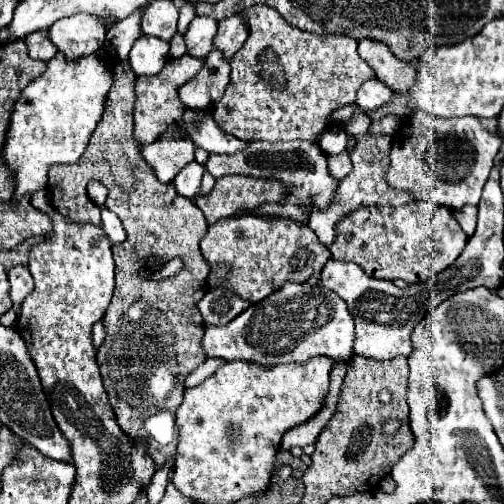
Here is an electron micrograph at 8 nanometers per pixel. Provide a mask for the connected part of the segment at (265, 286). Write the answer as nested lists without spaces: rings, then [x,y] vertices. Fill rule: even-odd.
[[[252,214],[216,222],[208,228],[200,248],[208,264],[230,264],[232,276],[224,288],[234,290],[240,298],[250,302],[260,302],[288,280],[306,282],[332,258],[330,250],[320,244],[306,222],[300,224],[290,218],[262,218]]]

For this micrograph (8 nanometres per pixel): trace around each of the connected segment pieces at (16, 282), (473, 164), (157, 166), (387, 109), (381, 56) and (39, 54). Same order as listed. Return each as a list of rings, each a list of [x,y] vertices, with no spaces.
[[[14,266],[10,268],[8,272],[8,280],[10,280],[10,294],[12,294],[12,302],[14,302],[14,310],[20,308],[22,300],[32,292],[34,288],[34,280],[32,280],[32,274],[28,272],[26,266]]]
[[[416,112],[392,138],[386,178],[394,188],[410,192],[416,200],[432,200],[452,210],[466,204],[476,206],[500,146],[502,136],[482,128],[474,116],[440,120],[438,116],[428,116],[428,112]]]
[[[176,124],[168,126],[156,142],[142,148],[144,160],[156,170],[160,182],[172,182],[186,164],[194,162],[194,144],[190,140],[176,140],[172,136],[174,130]]]
[[[407,93],[396,94],[394,98],[386,105],[382,106],[378,112],[370,114],[372,121],[379,120],[382,116],[393,114],[395,116],[407,116],[410,113],[410,98]]]
[[[360,40],[358,56],[370,64],[388,88],[396,92],[408,92],[408,88],[412,88],[412,80],[416,80],[416,66],[400,62],[386,44],[376,40]]]
[[[36,32],[24,38],[24,42],[28,44],[28,52],[34,60],[42,60],[48,62],[52,60],[52,56],[56,56],[56,46],[50,42],[46,32]]]

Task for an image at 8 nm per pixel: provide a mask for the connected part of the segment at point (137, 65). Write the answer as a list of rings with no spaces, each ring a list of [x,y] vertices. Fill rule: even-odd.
[[[140,36],[128,56],[130,68],[136,76],[154,76],[158,74],[169,55],[169,44],[156,36]]]

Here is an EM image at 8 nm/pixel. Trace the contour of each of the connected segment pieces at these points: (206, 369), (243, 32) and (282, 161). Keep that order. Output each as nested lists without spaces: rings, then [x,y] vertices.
[[[208,358],[204,364],[200,364],[188,378],[186,378],[186,388],[194,388],[198,384],[202,384],[208,376],[212,376],[220,366],[224,364],[222,358]]]
[[[230,16],[220,20],[218,24],[218,34],[216,34],[216,48],[228,56],[228,60],[242,48],[244,40],[248,38],[248,26],[244,16]]]
[[[292,140],[292,142],[248,142],[244,150],[234,154],[214,154],[210,152],[206,170],[214,176],[228,176],[228,174],[246,174],[254,178],[278,178],[284,184],[292,184],[292,198],[304,206],[306,210],[314,208],[326,208],[332,202],[332,196],[338,188],[338,182],[328,174],[326,154],[322,148],[312,146],[304,140]]]

